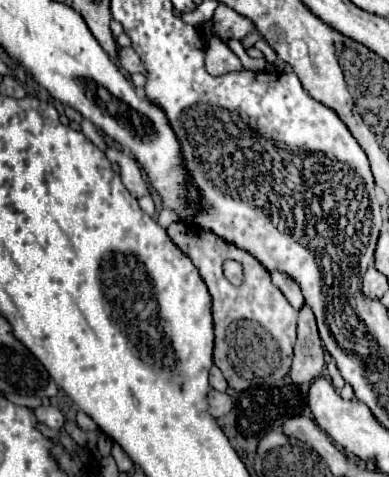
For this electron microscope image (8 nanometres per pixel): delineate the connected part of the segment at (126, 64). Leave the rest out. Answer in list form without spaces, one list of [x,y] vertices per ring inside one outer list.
[[[120,48],[118,58],[120,58],[120,64],[122,64],[122,68],[124,68],[126,72],[130,72],[130,74],[134,74],[134,72],[142,72],[142,74],[144,74],[144,72],[146,72],[140,56],[138,56],[132,48]]]

